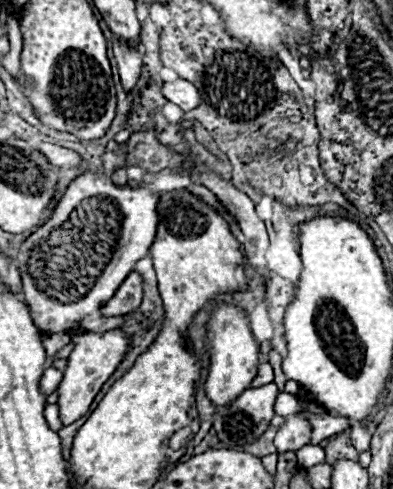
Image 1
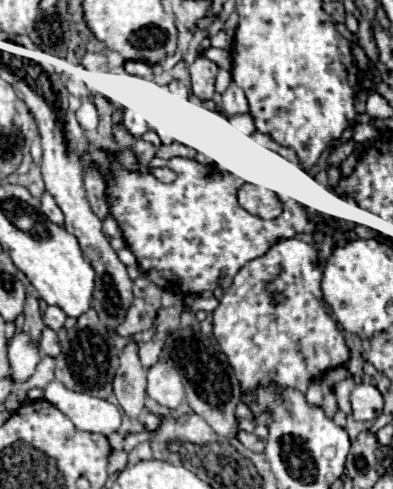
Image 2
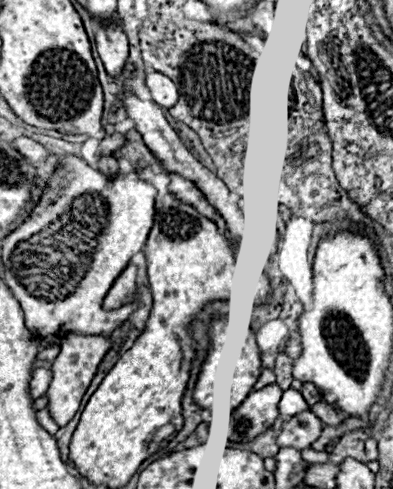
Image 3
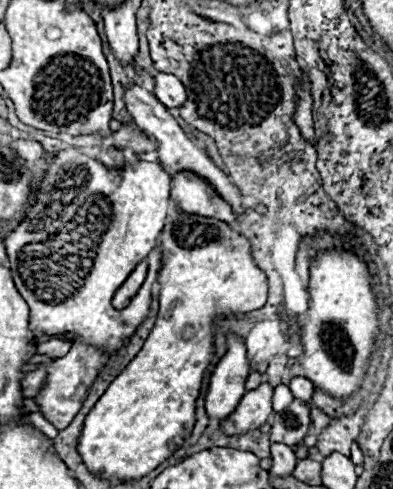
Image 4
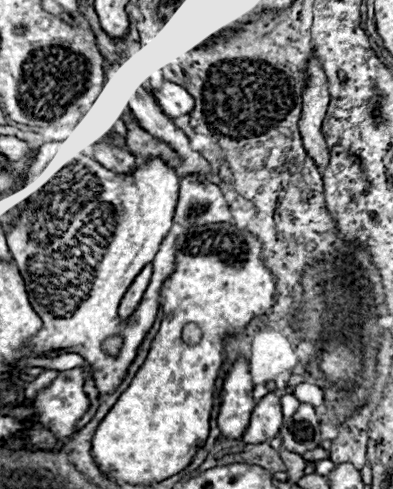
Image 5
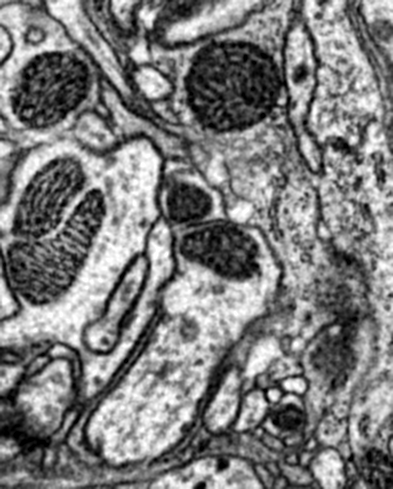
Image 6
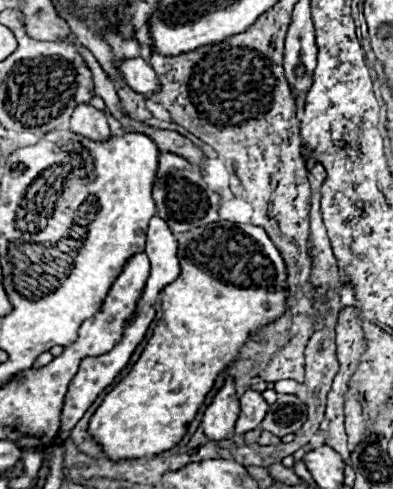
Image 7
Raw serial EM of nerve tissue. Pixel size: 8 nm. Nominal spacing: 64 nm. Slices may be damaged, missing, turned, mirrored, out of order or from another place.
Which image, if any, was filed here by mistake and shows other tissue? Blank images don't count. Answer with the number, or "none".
2

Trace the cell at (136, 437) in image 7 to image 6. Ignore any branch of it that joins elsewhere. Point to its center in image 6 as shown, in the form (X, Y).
(226, 275)

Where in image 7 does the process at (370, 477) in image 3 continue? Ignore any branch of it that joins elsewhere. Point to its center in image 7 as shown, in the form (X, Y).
(324, 464)

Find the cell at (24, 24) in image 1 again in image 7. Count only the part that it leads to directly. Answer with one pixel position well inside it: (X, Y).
(37, 88)

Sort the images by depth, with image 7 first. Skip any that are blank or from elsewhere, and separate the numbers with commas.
7, 6, 5, 4, 3, 1

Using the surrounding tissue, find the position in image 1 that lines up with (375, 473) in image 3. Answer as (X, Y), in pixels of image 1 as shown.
(362, 470)

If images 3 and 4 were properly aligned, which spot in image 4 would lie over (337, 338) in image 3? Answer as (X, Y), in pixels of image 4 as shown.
(331, 337)

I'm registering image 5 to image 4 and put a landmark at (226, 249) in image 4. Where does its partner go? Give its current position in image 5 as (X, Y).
(228, 251)

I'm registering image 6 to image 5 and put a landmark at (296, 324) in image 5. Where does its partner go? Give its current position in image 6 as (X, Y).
(292, 320)

